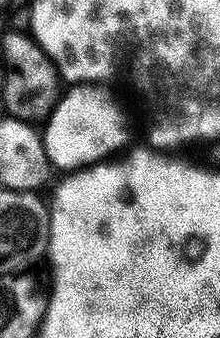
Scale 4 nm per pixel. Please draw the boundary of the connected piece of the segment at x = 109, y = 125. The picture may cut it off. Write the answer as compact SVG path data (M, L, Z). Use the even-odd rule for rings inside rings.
M97 85L68 86L47 116L45 126L47 128L41 131L45 153L52 168L59 170L60 167L63 173L104 162L128 146L127 123L123 120L122 109Z

